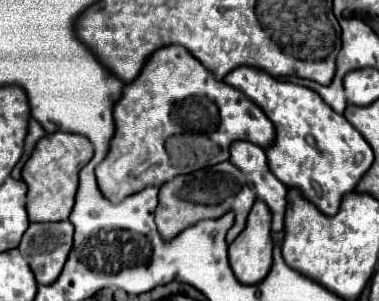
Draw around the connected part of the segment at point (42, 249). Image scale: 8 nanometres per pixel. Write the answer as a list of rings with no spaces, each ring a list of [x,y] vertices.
[[[70,221],[32,223],[24,233],[18,251],[26,257],[40,285],[52,285],[60,277],[72,249],[72,235],[74,225]]]

